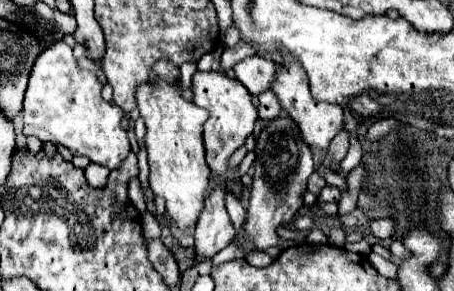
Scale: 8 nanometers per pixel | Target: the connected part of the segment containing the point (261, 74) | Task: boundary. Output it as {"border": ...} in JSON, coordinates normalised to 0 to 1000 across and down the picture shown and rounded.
{"border":[[[557,189],[535,210],[526,210],[518,230],[518,265],[531,278],[553,326],[570,326],[575,313],[597,306],[610,216],[597,203],[579,203],[579,189]]]}

